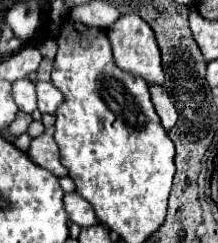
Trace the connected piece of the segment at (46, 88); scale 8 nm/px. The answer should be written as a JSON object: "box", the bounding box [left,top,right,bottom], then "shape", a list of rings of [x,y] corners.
{"box":[35,83,63,113],"shape":[[[35,83],[37,87],[37,101],[39,101],[39,111],[41,113],[55,113],[57,107],[63,101],[63,93],[57,91],[51,83]]]}

